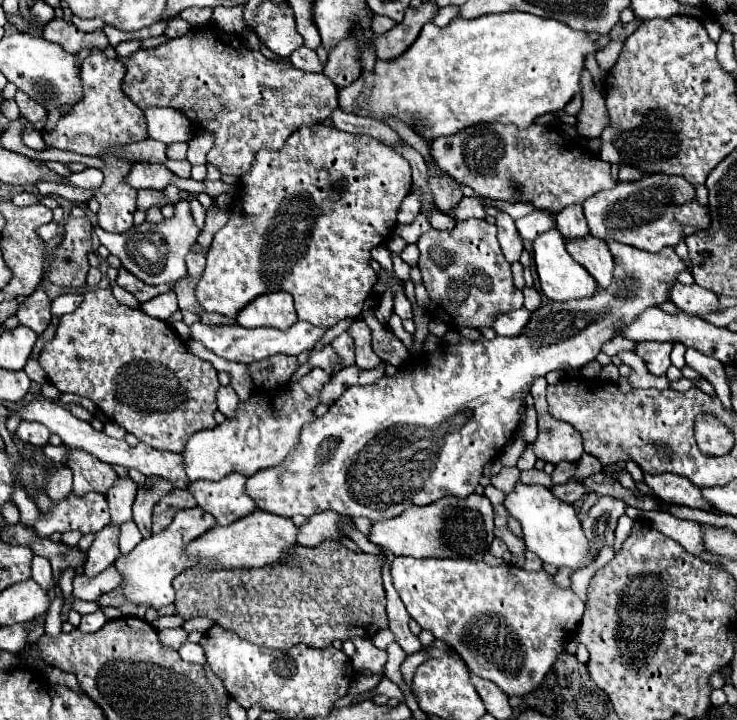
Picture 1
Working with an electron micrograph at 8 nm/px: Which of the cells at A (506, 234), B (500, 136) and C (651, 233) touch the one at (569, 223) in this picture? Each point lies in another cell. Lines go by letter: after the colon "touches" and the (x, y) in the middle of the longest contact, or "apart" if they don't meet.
A: apart
B: touches (567, 206)
C: touches (586, 220)

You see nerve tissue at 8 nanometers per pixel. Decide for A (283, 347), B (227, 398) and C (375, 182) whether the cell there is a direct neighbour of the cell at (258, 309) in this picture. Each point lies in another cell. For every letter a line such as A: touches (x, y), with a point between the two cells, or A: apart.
A: touches (266, 326)
B: apart
C: touches (268, 293)

